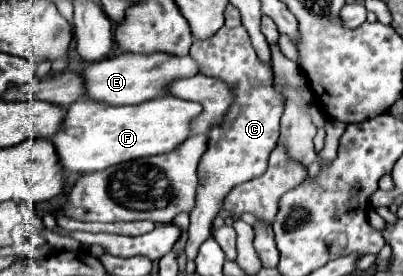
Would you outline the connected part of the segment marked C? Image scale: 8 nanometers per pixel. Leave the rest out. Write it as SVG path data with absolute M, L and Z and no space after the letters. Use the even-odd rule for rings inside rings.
M222 27L214 37L204 41L194 41L190 55L200 65L200 71L208 77L218 77L226 81L234 93L236 101L230 107L224 123L214 127L208 137L208 149L200 161L202 185L196 193L196 207L190 213L186 257L194 259L200 245L210 237L210 227L228 191L244 181L250 181L266 171L268 155L280 137L280 117L284 111L284 97L272 87L272 71L268 65L260 63L256 51L248 39L244 27Z

